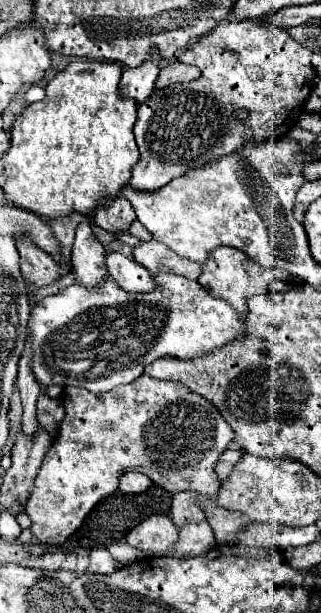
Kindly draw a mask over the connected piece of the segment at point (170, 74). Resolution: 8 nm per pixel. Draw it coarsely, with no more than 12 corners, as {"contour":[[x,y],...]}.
{"contour":[[180,61],[168,63],[156,81],[156,89],[172,83],[194,81],[198,67]]}

